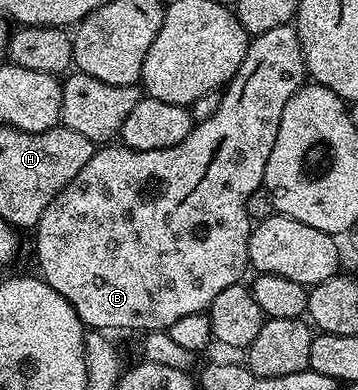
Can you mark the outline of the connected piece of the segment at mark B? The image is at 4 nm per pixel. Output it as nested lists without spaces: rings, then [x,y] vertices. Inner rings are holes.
[[[294,26],[278,27],[269,29],[265,33],[254,36],[248,42],[245,61],[241,61],[241,69],[232,77],[227,84],[221,97],[221,105],[217,105],[217,113],[209,117],[209,121],[194,124],[191,132],[177,145],[169,149],[149,149],[148,151],[134,151],[122,145],[103,145],[89,157],[85,164],[85,169],[65,185],[49,201],[45,213],[41,213],[39,226],[34,228],[35,235],[35,255],[39,258],[38,274],[77,313],[77,317],[82,321],[84,328],[98,329],[104,333],[116,333],[115,331],[139,331],[146,333],[149,331],[165,331],[170,329],[173,321],[178,321],[180,317],[189,317],[189,313],[198,311],[206,312],[210,308],[213,297],[221,293],[221,289],[229,289],[229,285],[240,282],[244,277],[243,270],[248,270],[247,246],[251,236],[252,221],[247,216],[245,201],[249,193],[260,190],[263,187],[265,177],[265,165],[269,161],[269,153],[273,149],[273,141],[277,141],[277,129],[279,128],[279,118],[281,113],[285,113],[285,105],[293,93],[297,93],[299,88],[305,83],[305,68],[303,66],[303,50],[299,34],[295,32]]]

